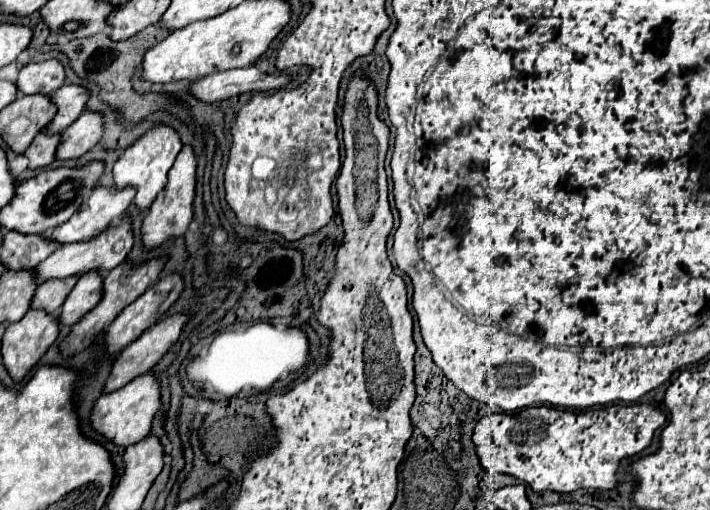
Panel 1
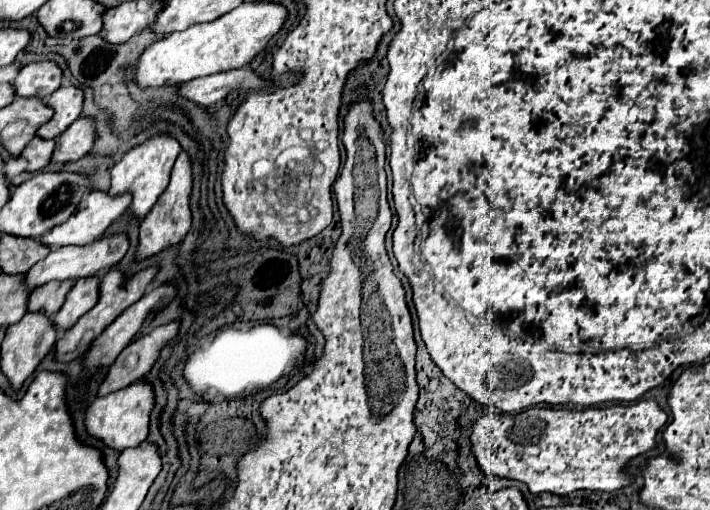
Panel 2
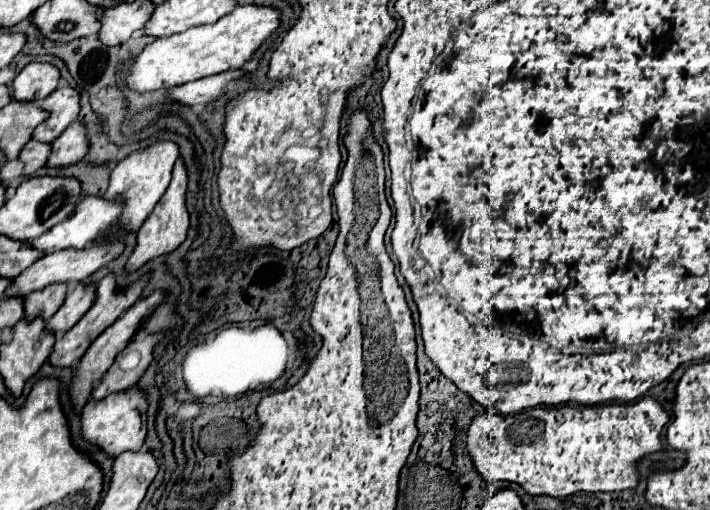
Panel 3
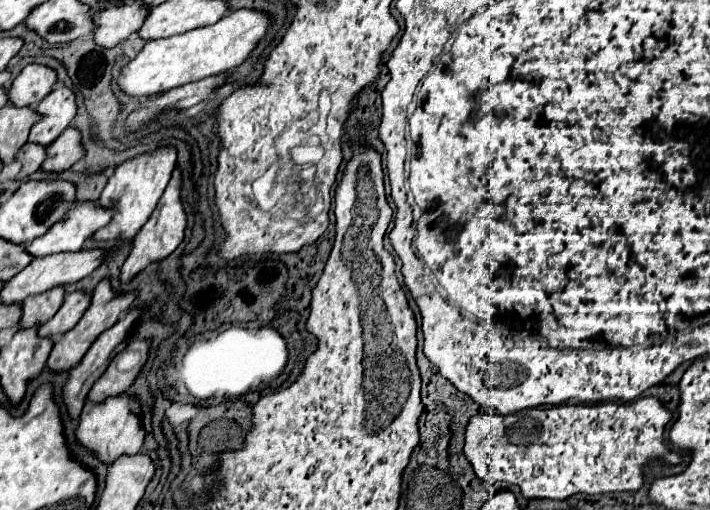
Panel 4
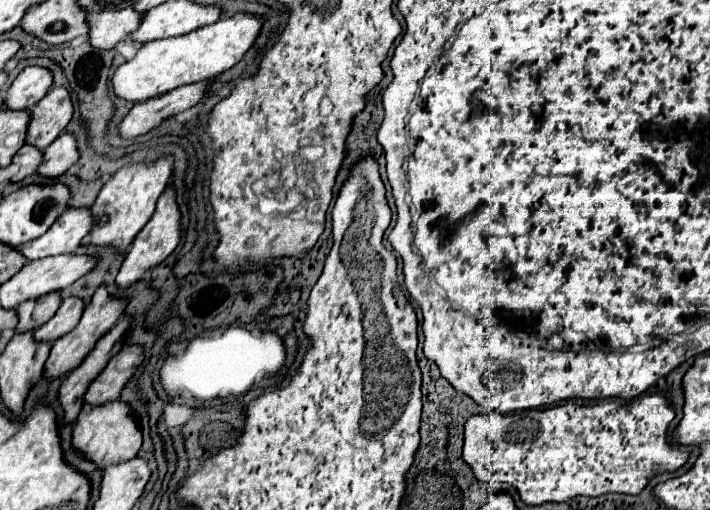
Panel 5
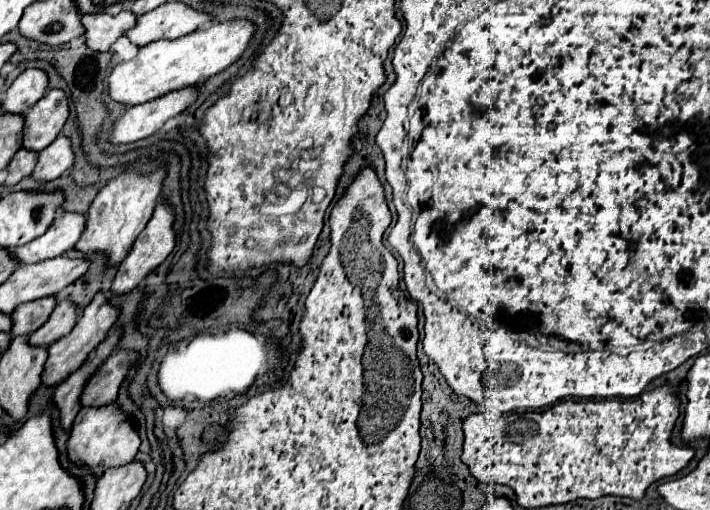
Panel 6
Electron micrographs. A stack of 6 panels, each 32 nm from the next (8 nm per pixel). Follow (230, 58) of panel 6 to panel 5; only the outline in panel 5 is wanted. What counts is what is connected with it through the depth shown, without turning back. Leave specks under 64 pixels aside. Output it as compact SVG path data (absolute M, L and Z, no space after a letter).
M238 12L230 18L220 18L218 22L192 30L180 38L164 38L156 42L146 42L138 54L122 64L116 74L112 76L114 92L120 98L132 100L132 102L142 102L148 100L150 96L160 96L168 90L174 90L184 84L200 82L212 76L218 76L232 66L236 66L246 52L254 46L256 38L262 32L262 18L250 14L250 12Z

